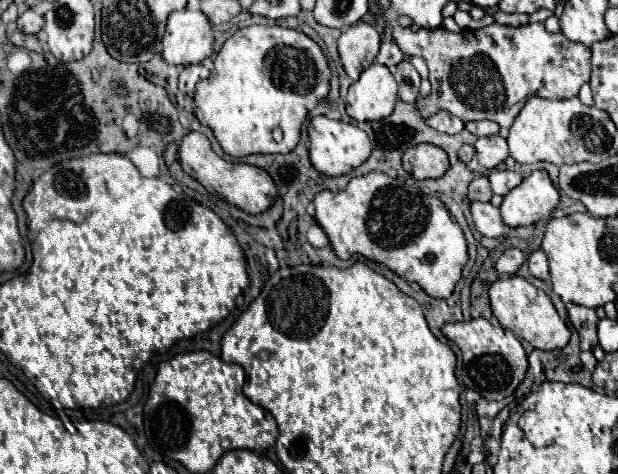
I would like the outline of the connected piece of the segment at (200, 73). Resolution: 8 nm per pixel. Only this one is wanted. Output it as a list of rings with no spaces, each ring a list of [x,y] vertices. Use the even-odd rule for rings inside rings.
[[[185,65],[185,69],[179,75],[179,91],[193,95],[195,85],[205,79],[209,75],[209,71],[203,65]]]

